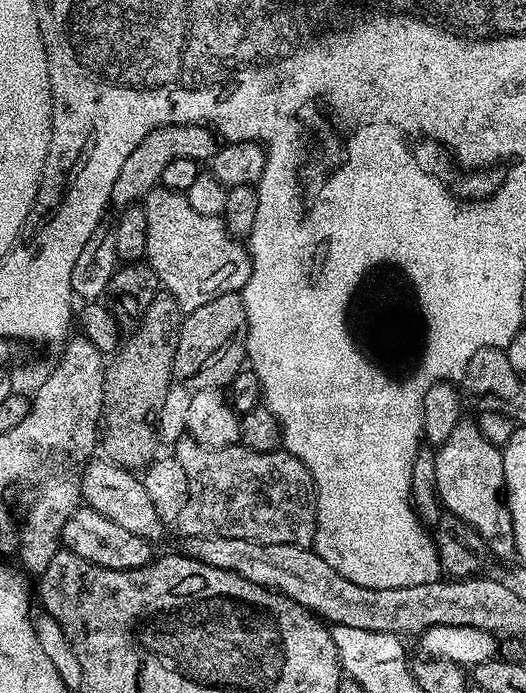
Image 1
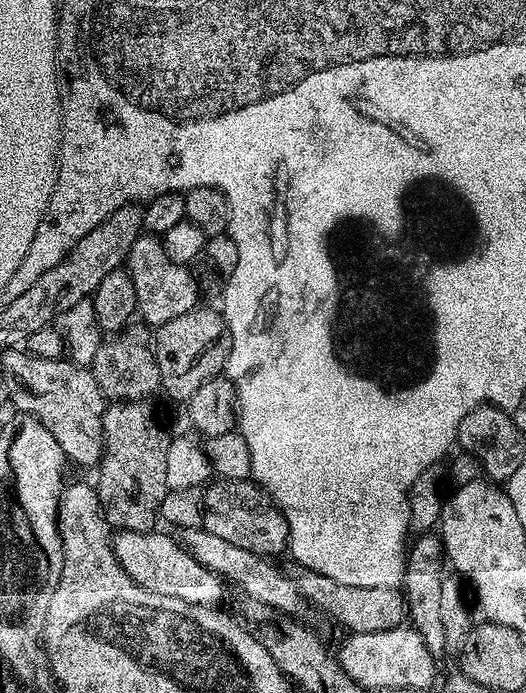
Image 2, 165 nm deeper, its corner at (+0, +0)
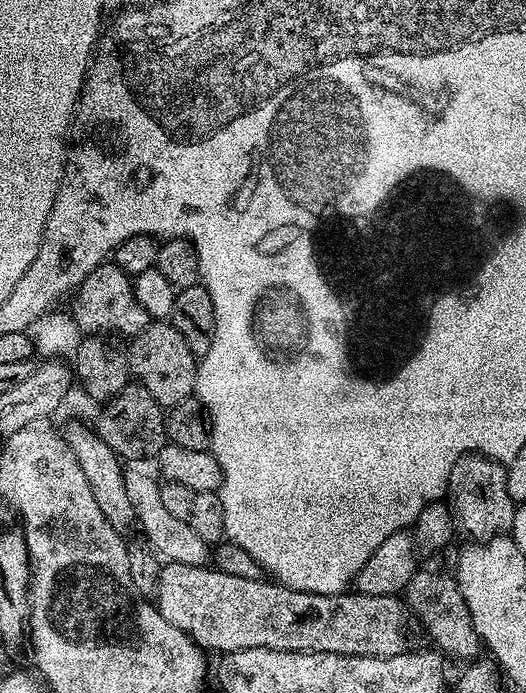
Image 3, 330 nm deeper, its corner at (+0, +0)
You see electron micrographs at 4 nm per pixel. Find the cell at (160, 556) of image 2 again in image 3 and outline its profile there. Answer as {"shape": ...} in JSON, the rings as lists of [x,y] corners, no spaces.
{"shape":[[[165,563],[160,570],[154,603],[170,626],[178,626],[178,630],[185,632],[195,644],[205,650],[213,648],[216,654],[247,648],[269,648],[287,652],[394,658],[398,654],[417,651],[419,644],[416,643],[420,636],[422,640],[416,618],[400,596],[361,596],[352,590],[340,594],[310,594],[287,588],[271,578],[235,577],[213,566]]]}

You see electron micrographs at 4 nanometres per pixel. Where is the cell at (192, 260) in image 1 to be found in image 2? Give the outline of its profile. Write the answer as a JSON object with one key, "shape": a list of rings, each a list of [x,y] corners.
{"shape":[[[141,234],[134,246],[130,246],[130,254],[126,261],[128,273],[134,282],[136,306],[143,323],[148,326],[159,326],[170,322],[170,318],[178,318],[178,314],[186,314],[197,307],[202,289],[197,277],[192,274],[191,267],[173,264],[166,254],[163,243],[155,235]]]}

